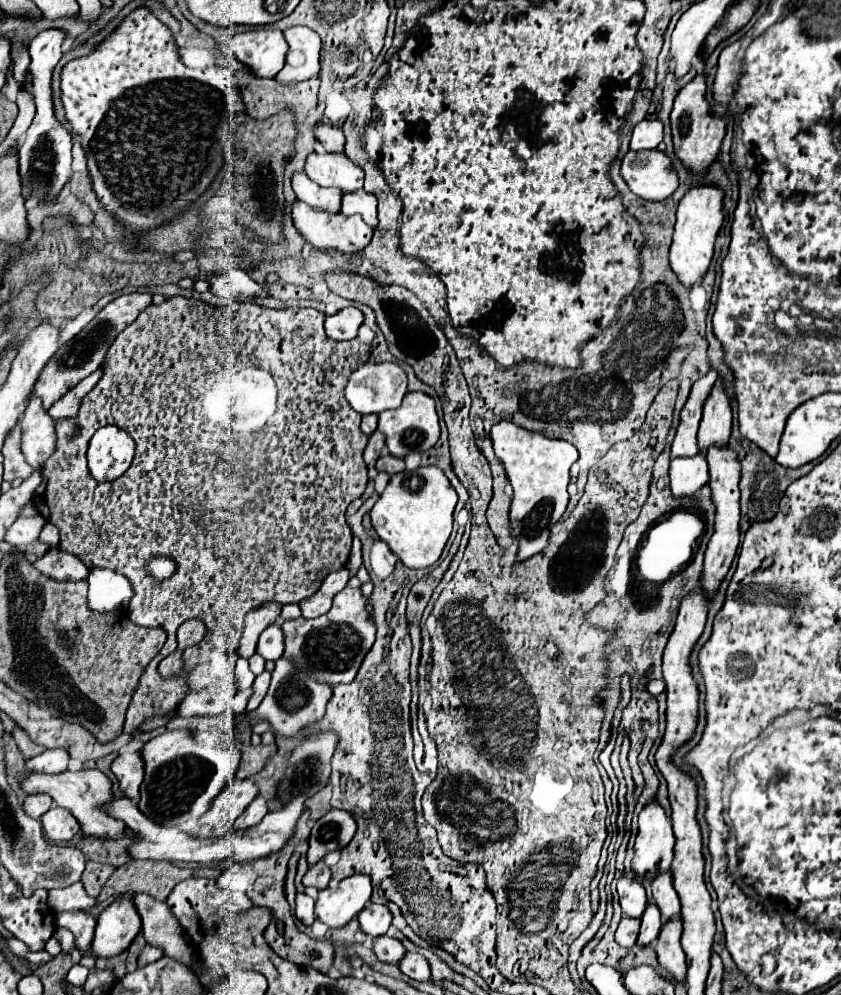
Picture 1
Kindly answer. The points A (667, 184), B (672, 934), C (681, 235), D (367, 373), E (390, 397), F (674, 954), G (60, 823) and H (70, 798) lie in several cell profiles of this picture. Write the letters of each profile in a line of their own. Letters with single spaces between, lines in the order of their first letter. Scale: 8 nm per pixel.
A
B F
C
D E
G
H

